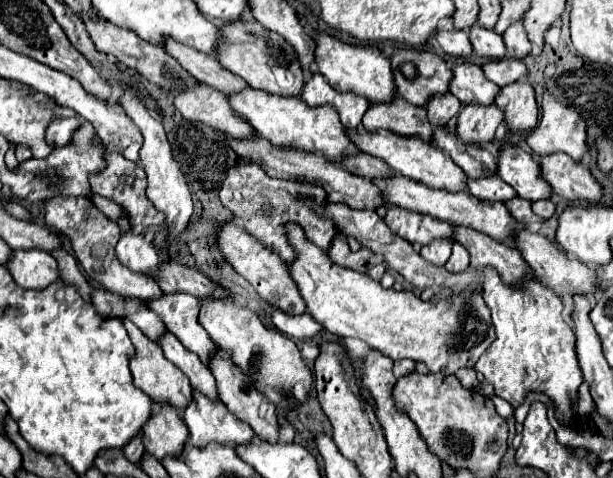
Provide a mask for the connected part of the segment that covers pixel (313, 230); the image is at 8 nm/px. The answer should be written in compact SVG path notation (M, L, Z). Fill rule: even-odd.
M237 164L229 170L225 184L221 186L219 198L221 198L223 206L227 206L233 214L237 214L239 222L243 224L243 228L251 236L255 236L269 250L279 254L285 262L291 262L295 258L295 252L287 244L287 238L285 238L285 232L283 232L283 222L289 222L289 220L299 222L299 226L303 226L307 238L313 240L323 250L327 250L331 246L331 240L337 234L335 226L329 220L319 218L315 212L311 212L307 206L303 206L301 202L295 200L301 194L309 194L319 202L323 202L327 198L327 194L319 186L309 186L305 182L275 180L275 178L269 178L257 164Z

